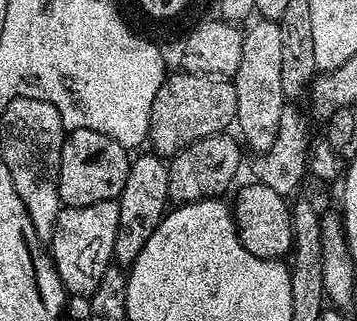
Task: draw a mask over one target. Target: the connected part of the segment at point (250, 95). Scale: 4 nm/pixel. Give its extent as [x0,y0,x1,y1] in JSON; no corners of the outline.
[235,20,286,152]

